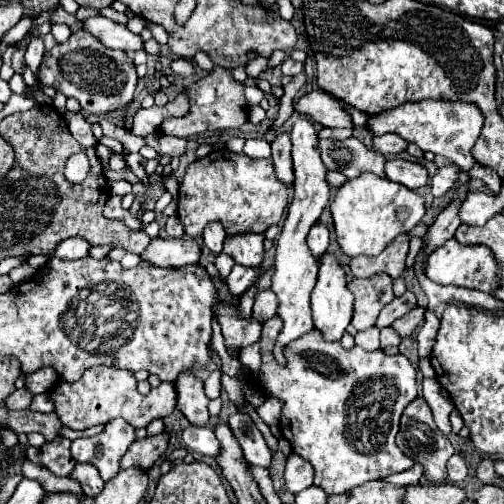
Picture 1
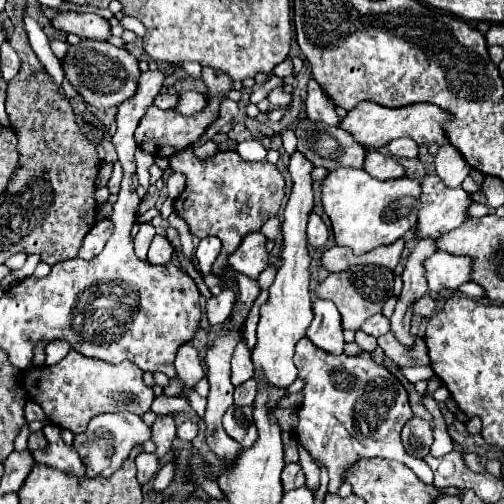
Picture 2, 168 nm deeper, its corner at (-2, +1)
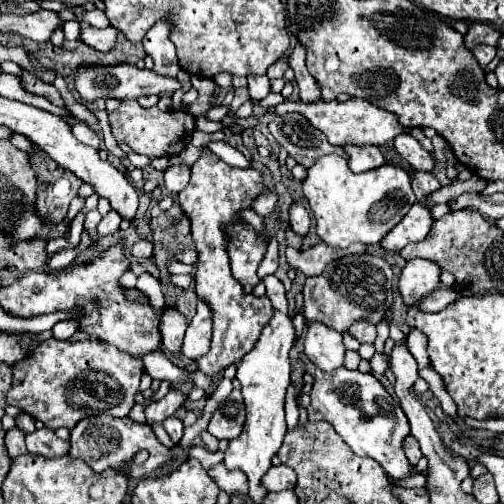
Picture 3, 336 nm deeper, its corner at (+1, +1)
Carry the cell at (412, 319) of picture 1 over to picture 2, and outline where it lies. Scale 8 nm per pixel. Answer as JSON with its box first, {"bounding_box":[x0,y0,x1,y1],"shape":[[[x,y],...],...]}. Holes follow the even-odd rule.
{"bounding_box":[414,296,436,318],"shape":[[[424,296],[424,298],[416,300],[416,304],[414,304],[414,312],[420,314],[420,316],[424,316],[424,318],[432,316],[434,310],[436,310],[436,300],[432,296]]]}

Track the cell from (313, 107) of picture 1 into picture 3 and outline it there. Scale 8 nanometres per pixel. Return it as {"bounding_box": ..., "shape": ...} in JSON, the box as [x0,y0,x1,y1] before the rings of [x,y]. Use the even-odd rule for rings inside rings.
{"bounding_box":[247,76,271,102],"shape":[[[247,76],[247,80],[249,80],[251,100],[259,102],[259,100],[263,100],[265,96],[271,94],[271,82],[269,82],[267,76],[257,76],[257,78],[255,78],[255,76]]]}

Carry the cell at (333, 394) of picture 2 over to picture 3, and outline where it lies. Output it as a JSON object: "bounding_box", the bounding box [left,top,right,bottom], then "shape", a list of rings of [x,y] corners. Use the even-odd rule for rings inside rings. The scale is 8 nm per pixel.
{"bounding_box":[299,352,415,480],"shape":[[[299,352],[299,362],[303,364],[303,370],[315,378],[311,404],[307,406],[309,422],[329,422],[355,454],[377,460],[393,480],[407,480],[415,476],[415,466],[411,466],[403,454],[403,440],[409,434],[409,420],[405,420],[405,412],[397,402],[393,402],[393,396],[373,374],[363,374],[345,366],[337,368],[337,372],[321,372],[321,368],[313,368],[313,364],[305,360],[303,352]]]}

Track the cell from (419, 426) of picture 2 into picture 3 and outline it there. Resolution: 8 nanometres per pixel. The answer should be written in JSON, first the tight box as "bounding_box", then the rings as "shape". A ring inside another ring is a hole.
{"bounding_box":[403,434,423,464],"shape":[[[411,434],[405,438],[403,448],[405,448],[405,454],[407,454],[407,458],[409,458],[409,462],[411,462],[411,464],[417,464],[417,462],[419,462],[419,458],[423,456],[423,454],[421,454],[421,448],[419,448],[419,442],[417,442]]]}

